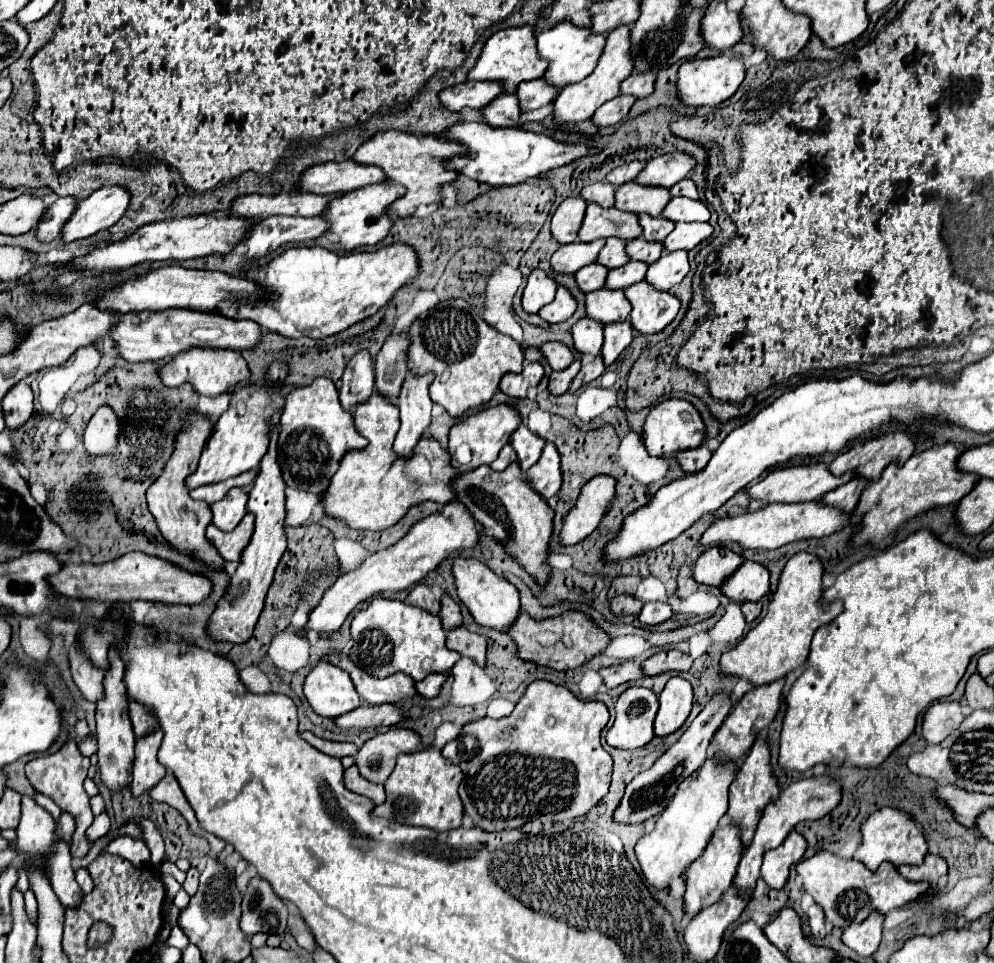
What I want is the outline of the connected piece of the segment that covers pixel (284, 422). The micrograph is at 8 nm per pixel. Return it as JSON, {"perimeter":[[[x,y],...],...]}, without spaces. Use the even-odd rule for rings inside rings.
{"perimeter":[[[317,378],[305,388],[295,388],[287,400],[279,422],[279,466],[287,486],[313,492],[317,498],[327,492],[329,478],[337,472],[341,458],[351,450],[363,450],[367,446],[353,424],[351,412],[341,402],[335,384],[329,378]]]}

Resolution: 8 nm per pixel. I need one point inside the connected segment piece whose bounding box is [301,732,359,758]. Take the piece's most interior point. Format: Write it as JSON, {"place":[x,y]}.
{"place":[336,749]}

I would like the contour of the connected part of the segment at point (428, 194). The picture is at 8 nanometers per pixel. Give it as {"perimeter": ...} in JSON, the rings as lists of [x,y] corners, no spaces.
{"perimeter":[[[389,130],[389,132],[379,132],[369,142],[361,144],[353,160],[359,164],[379,166],[387,174],[387,182],[405,186],[407,194],[391,206],[391,212],[397,216],[413,216],[413,212],[421,204],[441,204],[443,200],[441,188],[445,184],[453,184],[459,176],[453,170],[449,170],[445,164],[447,160],[453,160],[455,156],[461,154],[467,154],[467,148],[463,148],[455,140],[445,140],[443,136],[433,136],[433,134],[419,136],[419,134]]]}

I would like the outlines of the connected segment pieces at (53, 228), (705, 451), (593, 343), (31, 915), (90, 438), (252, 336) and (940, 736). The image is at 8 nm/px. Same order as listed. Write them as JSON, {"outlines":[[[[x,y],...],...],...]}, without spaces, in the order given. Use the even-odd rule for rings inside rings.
{"outlines":[[[[71,196],[57,198],[57,202],[45,210],[45,214],[41,216],[39,224],[35,226],[37,240],[39,242],[51,242],[51,240],[55,240],[59,236],[63,224],[67,222],[67,218],[75,210],[75,206],[77,206],[77,200],[71,200]]],[[[701,444],[699,448],[691,448],[687,452],[679,452],[675,458],[679,462],[679,466],[685,470],[685,472],[699,472],[701,468],[707,466],[707,462],[711,460],[711,450],[707,448],[707,444]]],[[[581,318],[573,330],[573,348],[587,356],[599,356],[599,348],[603,344],[603,326],[595,324],[595,320]]],[[[31,890],[25,892],[25,914],[31,920],[31,924],[35,924],[35,918],[37,918],[37,902],[35,902],[35,896],[33,896]]],[[[103,406],[87,422],[85,448],[89,454],[113,452],[113,448],[117,446],[117,436],[119,436],[119,424],[115,420],[115,414],[111,412],[111,408]]],[[[171,308],[163,312],[129,312],[121,314],[109,332],[117,354],[127,362],[161,362],[183,352],[183,348],[253,348],[261,338],[261,328],[251,320],[227,320],[213,312]]],[[[941,700],[935,702],[925,714],[923,714],[923,726],[921,734],[927,744],[939,744],[943,742],[959,724],[963,722],[961,706],[959,702]]]]}

